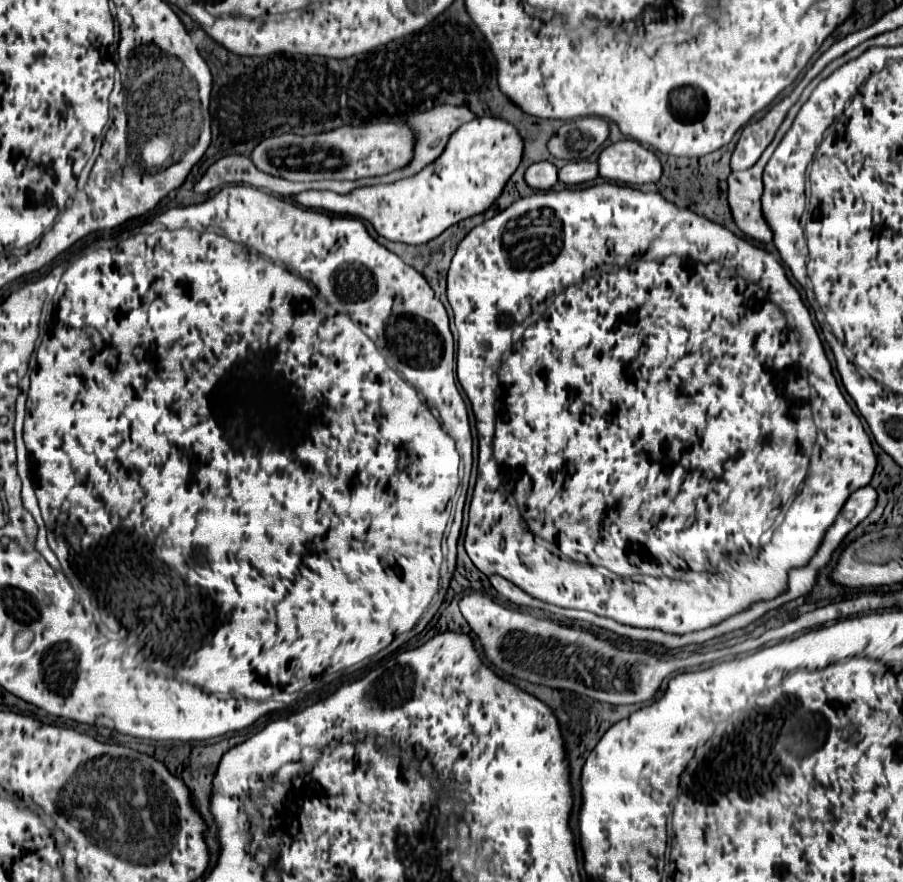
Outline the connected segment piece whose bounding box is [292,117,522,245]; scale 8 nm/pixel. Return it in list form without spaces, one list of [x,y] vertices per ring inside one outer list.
[[[480,117],[454,131],[444,153],[420,173],[396,183],[360,187],[346,195],[334,191],[304,191],[292,199],[304,207],[326,209],[330,213],[362,217],[370,221],[380,237],[408,245],[428,243],[450,225],[486,211],[502,193],[502,187],[522,161],[522,139],[514,125],[502,119]]]

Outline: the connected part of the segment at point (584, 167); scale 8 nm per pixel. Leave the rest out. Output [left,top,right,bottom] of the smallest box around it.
[558,161,598,185]

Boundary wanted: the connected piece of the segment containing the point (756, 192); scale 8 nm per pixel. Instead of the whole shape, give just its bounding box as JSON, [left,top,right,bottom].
[728,143,776,243]

